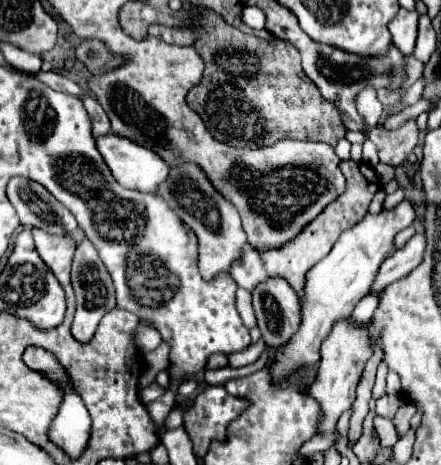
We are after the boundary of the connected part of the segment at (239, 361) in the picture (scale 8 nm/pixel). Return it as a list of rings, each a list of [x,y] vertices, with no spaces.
[[[260,338],[255,344],[251,344],[244,351],[232,353],[228,356],[229,366],[232,368],[240,368],[254,363],[264,350],[265,342]]]

